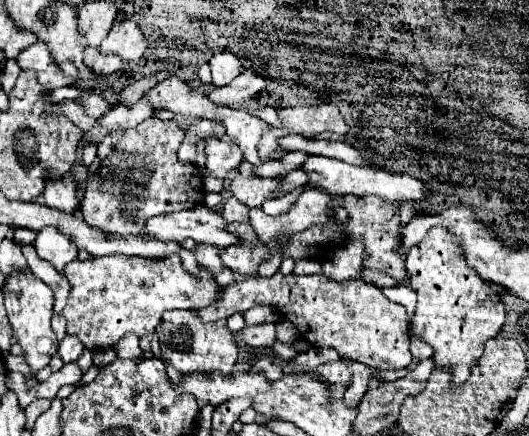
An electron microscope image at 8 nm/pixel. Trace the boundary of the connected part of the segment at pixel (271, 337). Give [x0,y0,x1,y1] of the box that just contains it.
[238,323,276,347]

